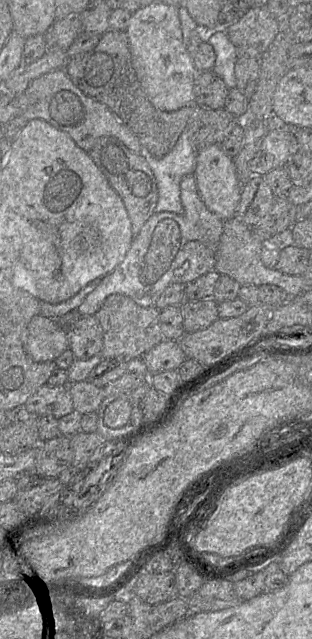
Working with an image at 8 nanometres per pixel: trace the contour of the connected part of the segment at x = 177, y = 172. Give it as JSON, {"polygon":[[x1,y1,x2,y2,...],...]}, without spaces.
{"polygon":[[189,123,173,149,164,157,154,157,145,147,140,154,148,162,156,179,158,202,156,212,183,213,180,183,188,174,194,174,197,151,189,138]]}

